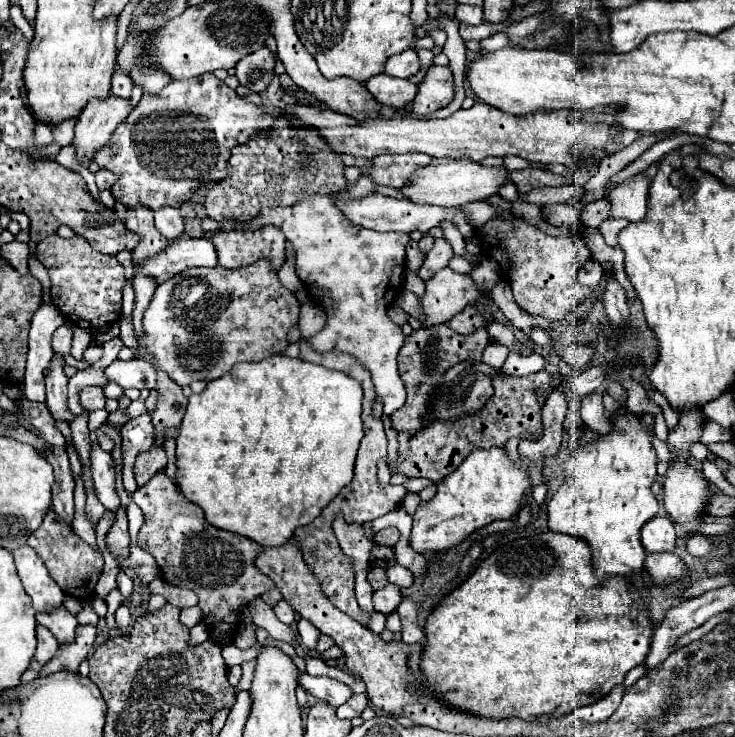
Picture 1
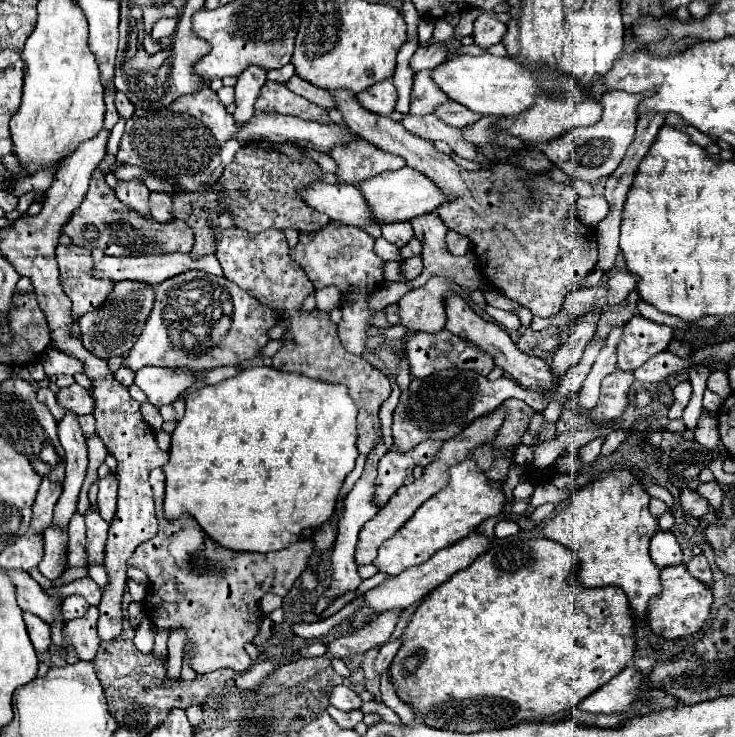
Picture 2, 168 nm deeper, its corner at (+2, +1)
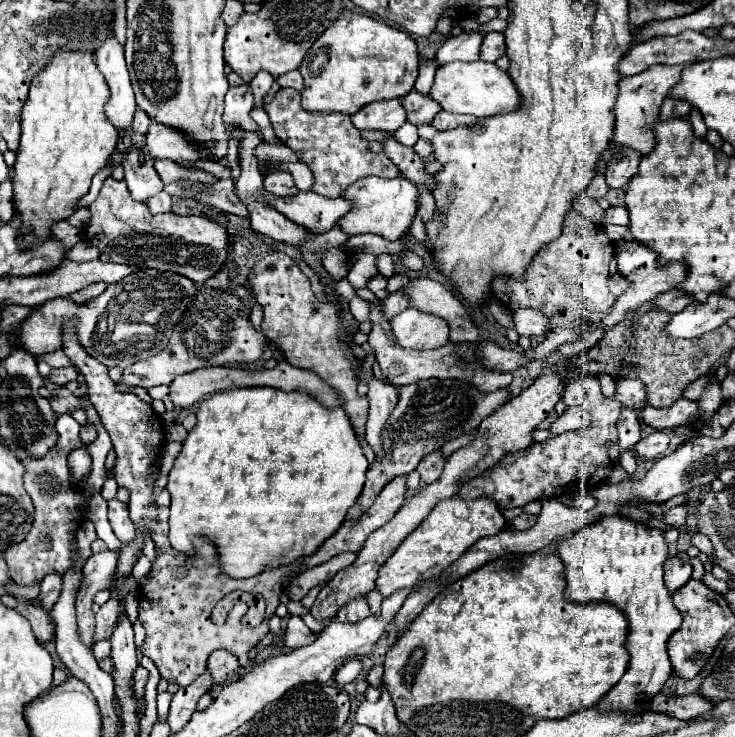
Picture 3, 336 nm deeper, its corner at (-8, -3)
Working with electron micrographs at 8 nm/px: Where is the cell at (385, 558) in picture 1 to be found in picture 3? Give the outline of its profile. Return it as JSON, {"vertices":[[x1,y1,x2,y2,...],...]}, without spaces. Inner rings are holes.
{"vertices":[[480,496,474,500,464,500,464,498,442,500,428,514,426,522,422,522,384,562,384,566,378,572,376,588,382,592,382,596,390,596,398,588,414,586,422,580,428,580,436,576,436,572,440,574,446,566,458,560,460,554,466,552,476,540,498,534,504,528,504,524,506,518,502,516,502,510,488,496]]}

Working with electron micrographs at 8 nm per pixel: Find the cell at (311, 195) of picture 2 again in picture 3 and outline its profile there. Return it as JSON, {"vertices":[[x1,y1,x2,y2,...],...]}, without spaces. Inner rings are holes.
{"vertices":[[312,190,298,192,292,198,276,198,270,192,264,192,266,202,282,212,288,220,308,228,314,234,322,234,338,224,338,220,352,208,352,200,338,196,326,198]]}

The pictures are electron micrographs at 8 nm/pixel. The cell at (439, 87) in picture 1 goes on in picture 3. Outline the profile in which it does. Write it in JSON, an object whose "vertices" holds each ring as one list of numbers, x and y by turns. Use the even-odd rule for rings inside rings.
{"vertices":[[412,90,408,96,402,100,406,112,408,112,408,122,412,124,422,124,422,122,432,122,432,118,440,112,440,106,428,96,418,90]]}

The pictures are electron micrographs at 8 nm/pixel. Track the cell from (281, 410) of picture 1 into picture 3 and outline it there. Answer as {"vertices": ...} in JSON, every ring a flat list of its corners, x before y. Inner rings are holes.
{"vertices":[[252,386,252,388,232,388,232,390,224,390,224,392,216,392,212,396,208,396,206,400,200,402,200,408,196,412,196,426,188,432,186,440,184,440,184,448,180,452,180,456,176,458,170,476,168,476,168,492,172,496,172,508,170,508,170,544,178,550,178,552,188,552,192,554,192,542,190,538,196,534,208,536,208,540,218,548,218,556,222,562,222,570,232,576,232,578,250,578,256,576,260,572,264,572,264,568,278,568,284,564,290,564,292,560,300,558,300,556,310,556,314,554,320,544,324,540,328,540,342,524,348,508,354,504,354,500,358,498,364,480,366,480,366,470,368,470,368,460,356,440,356,434,352,430,352,424,346,416,346,412,336,406,336,408,326,408,324,404,320,404,314,396,300,392,300,390,292,390,292,392,284,392,278,388,268,388,268,386]]}

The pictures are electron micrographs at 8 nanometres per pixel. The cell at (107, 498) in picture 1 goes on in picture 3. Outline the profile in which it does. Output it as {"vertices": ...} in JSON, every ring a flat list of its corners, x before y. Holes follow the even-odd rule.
{"vertices":[[116,498,108,502,108,520,112,524,114,534,118,536,120,542,130,542,134,538,134,524,128,516,128,506]]}

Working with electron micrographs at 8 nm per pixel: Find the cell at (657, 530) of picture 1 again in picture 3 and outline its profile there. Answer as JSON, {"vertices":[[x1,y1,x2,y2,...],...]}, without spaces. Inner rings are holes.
{"vertices":[[668,556,664,562,664,584,670,592,676,592,680,586,684,586,692,576,692,564,678,558]]}

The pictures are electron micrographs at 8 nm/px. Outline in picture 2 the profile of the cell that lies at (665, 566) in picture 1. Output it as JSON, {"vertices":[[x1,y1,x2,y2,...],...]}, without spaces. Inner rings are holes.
{"vertices":[[678,564,674,568,662,568,660,572,662,580,662,594,652,600,650,604,650,628,656,636,664,638,666,642,676,640,688,640,694,634,702,630,702,626,708,622,710,606,712,606,712,590,704,586,700,580,692,578,686,570,686,564]]}

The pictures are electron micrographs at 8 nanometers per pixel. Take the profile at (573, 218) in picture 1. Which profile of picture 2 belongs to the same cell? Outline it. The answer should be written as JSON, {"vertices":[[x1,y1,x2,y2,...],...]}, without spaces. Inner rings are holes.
{"vertices":[[592,196,592,198,578,198,576,200,576,216,586,226,596,226,600,220,604,220,610,212,610,206,604,196]]}

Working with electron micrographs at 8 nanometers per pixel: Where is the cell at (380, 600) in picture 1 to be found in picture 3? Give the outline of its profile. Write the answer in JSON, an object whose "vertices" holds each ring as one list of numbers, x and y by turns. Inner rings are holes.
{"vertices":[[290,616,286,624,286,634,284,634,284,644,288,648,298,648,304,644,310,644,314,640,314,634,308,630,304,620,300,616]]}

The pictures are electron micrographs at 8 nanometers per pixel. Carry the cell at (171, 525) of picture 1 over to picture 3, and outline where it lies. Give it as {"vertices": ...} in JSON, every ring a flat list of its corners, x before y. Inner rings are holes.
{"vertices":[[166,488,160,492,156,502,160,506,158,520,152,526,152,540,156,544,156,562,152,564,152,570,146,574,146,580,140,586,140,608,138,608,140,616,138,618,142,620,142,624,146,628,146,640,142,644,142,652,148,658,152,658,152,662,160,670,162,678,166,678,168,682,176,682,180,686,188,686,196,676,204,674,208,656,216,650,232,652,238,658,240,666,248,668,250,666,248,652,258,644,258,640,262,640,268,634,268,620,274,616,274,610,280,604,280,594,290,586,290,582,294,580,294,572,298,572,302,568,304,558,298,558,294,562,294,566,286,564,286,566,280,566,274,570,266,570,252,578,236,580,222,572,222,568,218,564,216,548,212,544,208,544,206,538,194,536,194,540,192,540,194,556,190,556,194,568,182,568,182,566,188,566,190,560,186,554,176,552,169,542,170,494],[232,590,260,594,264,598,266,616,260,626,246,628,242,624,242,616,248,610,246,604,234,606,228,612,228,618,222,626,216,626,212,622,212,618,210,618,212,608,224,594,228,594],[144,600,150,604,150,610,144,610]]}

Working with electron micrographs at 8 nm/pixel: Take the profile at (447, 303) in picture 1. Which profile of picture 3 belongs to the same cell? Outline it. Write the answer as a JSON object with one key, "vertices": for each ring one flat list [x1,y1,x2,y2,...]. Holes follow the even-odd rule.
{"vertices":[[406,308,390,320,392,332,400,346,432,350,450,342,450,328,438,316,428,316,418,308]]}

